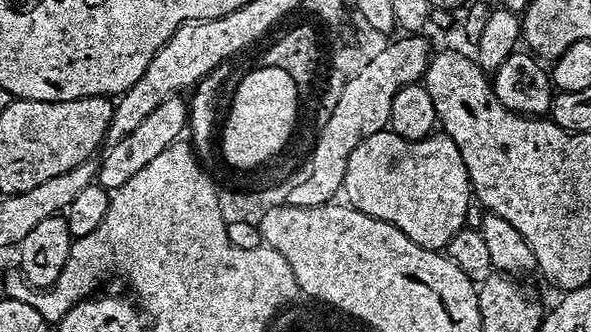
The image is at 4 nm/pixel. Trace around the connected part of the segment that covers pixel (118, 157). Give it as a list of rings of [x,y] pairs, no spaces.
[[[182,97],[167,98],[160,106],[153,108],[153,112],[149,112],[149,116],[145,116],[145,120],[141,120],[141,124],[137,124],[137,128],[133,128],[133,132],[129,132],[129,136],[125,136],[119,142],[110,143],[102,151],[103,158],[101,154],[98,159],[97,181],[100,186],[105,187],[109,192],[121,189],[125,184],[129,184],[129,180],[133,180],[133,176],[137,176],[137,172],[141,172],[141,168],[145,168],[145,164],[149,164],[149,160],[161,156],[161,152],[165,152],[165,148],[169,148],[174,142],[178,142],[184,137],[183,134],[189,126],[189,106],[186,101],[182,102],[179,98]]]

